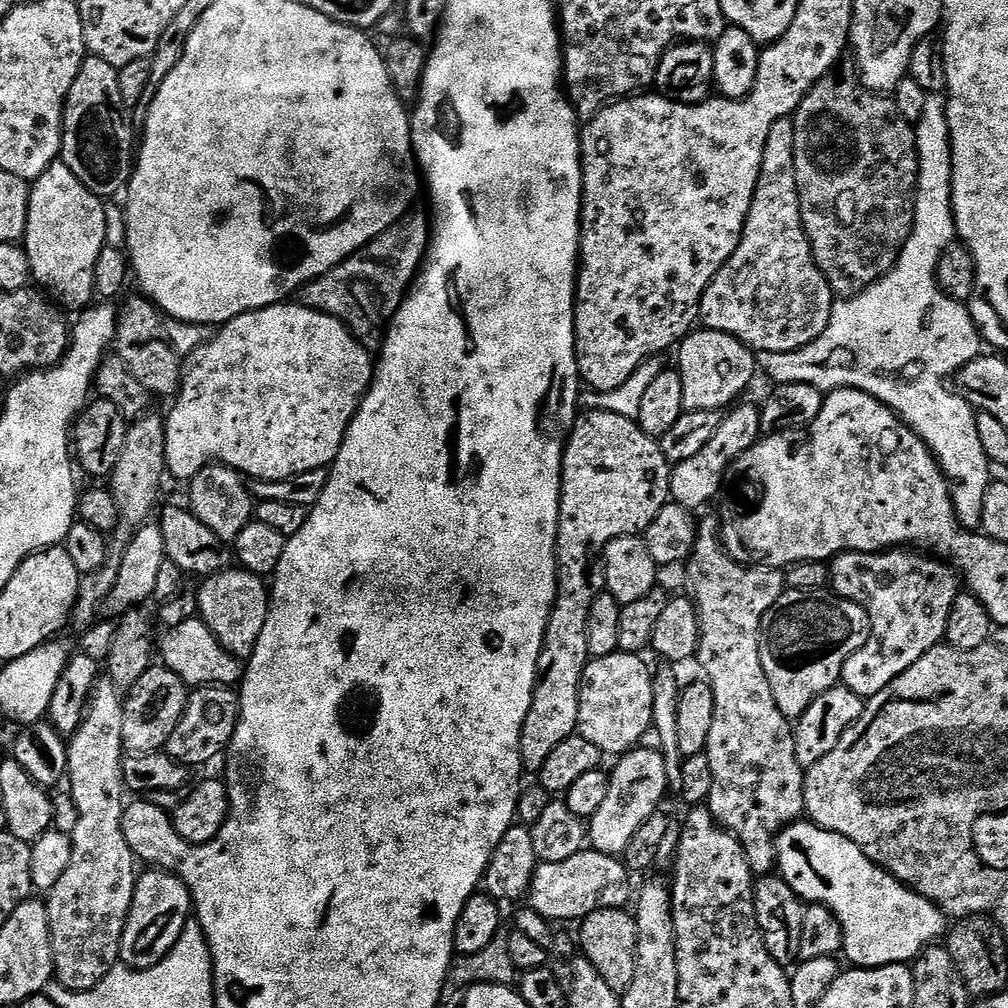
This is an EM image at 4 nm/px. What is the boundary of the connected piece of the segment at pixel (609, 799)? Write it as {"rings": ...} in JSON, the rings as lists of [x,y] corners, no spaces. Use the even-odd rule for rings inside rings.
{"rings":[[[637,746],[624,753],[610,768],[606,798],[598,814],[590,818],[586,828],[586,836],[593,852],[601,852],[607,856],[623,857],[626,846],[630,846],[630,838],[663,804],[664,796],[669,795],[666,778],[666,762],[655,747]]]}

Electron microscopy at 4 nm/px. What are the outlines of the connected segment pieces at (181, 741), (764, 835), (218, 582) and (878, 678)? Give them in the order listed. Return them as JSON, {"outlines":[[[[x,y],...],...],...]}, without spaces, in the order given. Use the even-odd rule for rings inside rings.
{"outlines":[[[[205,686],[195,689],[186,702],[186,710],[174,726],[174,734],[168,739],[167,754],[180,764],[208,764],[223,753],[232,741],[236,723],[240,720],[240,698],[231,687]]],[[[712,516],[699,521],[694,550],[686,561],[687,568],[700,623],[700,641],[695,659],[700,660],[700,668],[705,672],[701,673],[714,690],[714,723],[710,725],[706,749],[710,770],[714,773],[714,790],[708,796],[706,807],[722,827],[739,838],[753,873],[768,874],[776,868],[776,837],[783,828],[797,823],[805,815],[805,769],[800,767],[798,754],[794,750],[796,733],[782,710],[778,710],[778,702],[774,702],[774,690],[770,690],[766,670],[762,670],[760,653],[762,618],[786,590],[786,576],[780,570],[739,564],[724,549],[721,521],[716,521]]],[[[227,568],[218,575],[205,577],[201,581],[201,588],[196,592],[197,613],[204,621],[210,631],[219,640],[221,648],[234,653],[239,660],[247,660],[252,656],[254,646],[257,644],[258,636],[261,634],[262,626],[265,625],[265,618],[268,616],[270,603],[270,592],[265,581],[252,572],[241,568]]],[[[885,550],[843,552],[835,557],[830,564],[830,588],[862,606],[868,615],[866,642],[846,658],[842,677],[843,687],[867,698],[890,686],[898,674],[910,670],[922,654],[944,640],[946,618],[962,584],[957,573],[939,558],[916,550]]]]}

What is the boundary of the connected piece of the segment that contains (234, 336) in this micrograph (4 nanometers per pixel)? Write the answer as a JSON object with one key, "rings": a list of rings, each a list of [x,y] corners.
{"rings":[[[299,302],[271,304],[262,310],[242,314],[230,323],[223,325],[212,341],[206,342],[200,349],[194,350],[183,361],[180,370],[180,388],[174,397],[176,405],[173,406],[172,413],[167,413],[164,425],[164,437],[166,438],[164,467],[171,474],[176,475],[181,482],[192,480],[194,474],[198,474],[198,470],[202,470],[208,464],[225,464],[227,468],[232,468],[235,472],[252,480],[289,480],[291,476],[297,476],[306,470],[328,468],[342,446],[344,435],[354,414],[360,409],[360,403],[368,394],[368,387],[372,384],[373,371],[373,353],[365,348],[338,318],[327,316],[324,312],[303,308]]]}

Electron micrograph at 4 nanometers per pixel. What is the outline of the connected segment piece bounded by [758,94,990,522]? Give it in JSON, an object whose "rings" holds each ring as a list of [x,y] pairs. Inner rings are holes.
{"rings":[[[929,94],[926,98],[926,106],[922,109],[922,118],[915,121],[914,127],[916,130],[916,149],[920,159],[920,173],[918,174],[918,186],[916,187],[916,213],[914,214],[912,233],[906,242],[906,246],[902,246],[898,262],[881,280],[874,282],[866,290],[862,290],[851,298],[837,299],[833,303],[830,322],[826,326],[826,330],[822,330],[822,334],[818,334],[818,338],[814,338],[814,342],[810,342],[793,352],[761,352],[758,356],[758,368],[761,373],[765,372],[773,380],[772,384],[776,386],[788,383],[808,383],[810,386],[819,388],[824,394],[834,391],[835,388],[853,388],[854,390],[862,390],[866,394],[878,398],[878,402],[888,405],[891,412],[896,413],[909,428],[913,428],[922,438],[922,442],[926,442],[928,449],[935,454],[936,461],[940,463],[940,468],[944,471],[944,479],[948,481],[948,491],[952,493],[952,504],[956,507],[956,517],[962,522],[976,522],[979,521],[982,514],[982,498],[984,497],[984,491],[987,490],[990,483],[990,475],[988,476],[990,461],[985,456],[982,450],[982,442],[978,438],[978,426],[976,425],[977,411],[972,405],[964,401],[963,396],[953,391],[950,387],[950,381],[962,366],[969,364],[975,356],[981,355],[982,337],[980,331],[976,328],[976,323],[972,320],[969,305],[950,299],[940,289],[940,284],[936,281],[938,262],[942,258],[944,251],[957,239],[956,219],[952,209],[952,139],[950,138],[950,126],[948,125],[947,99],[940,94]]]}

